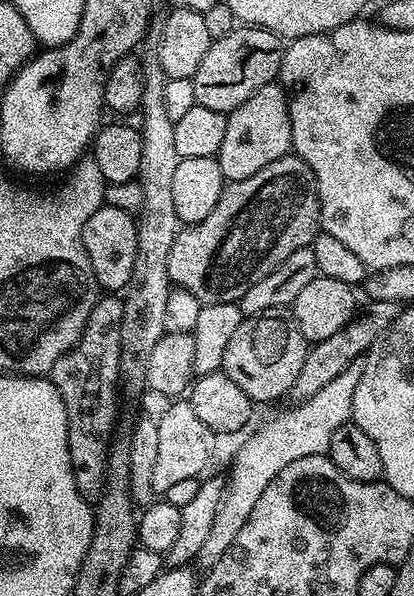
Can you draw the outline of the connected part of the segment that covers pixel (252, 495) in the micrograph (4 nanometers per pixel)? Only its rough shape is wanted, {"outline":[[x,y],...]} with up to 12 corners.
{"outline":[[358,377],[325,384],[244,440],[199,553],[229,552],[293,460],[327,454]]}

